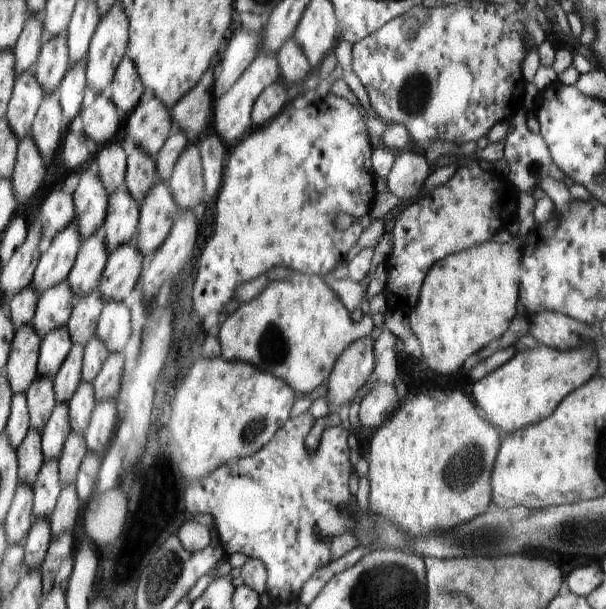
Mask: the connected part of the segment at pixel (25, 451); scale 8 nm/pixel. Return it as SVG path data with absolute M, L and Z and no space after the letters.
M30 429L28 438L19 450L20 482L35 487L42 472L42 466L46 464L46 455L43 449L43 432Z

